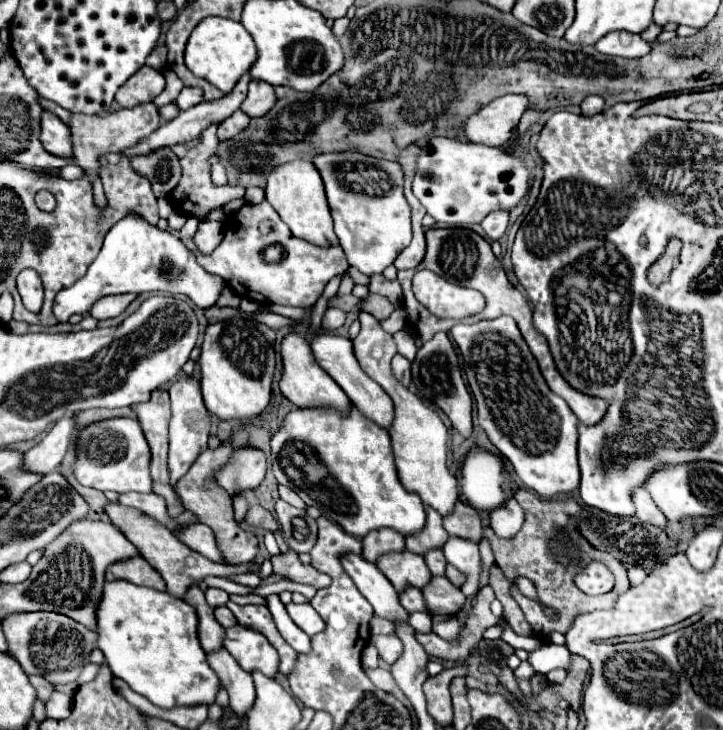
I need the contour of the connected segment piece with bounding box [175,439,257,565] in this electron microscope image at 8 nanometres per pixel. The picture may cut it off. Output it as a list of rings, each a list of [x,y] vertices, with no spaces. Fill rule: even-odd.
[[[231,439],[223,441],[217,449],[207,449],[199,455],[199,459],[191,465],[191,469],[187,471],[187,475],[183,479],[179,479],[179,483],[175,485],[183,505],[187,511],[191,511],[195,515],[195,521],[187,521],[187,523],[179,523],[177,525],[177,531],[191,525],[191,523],[203,523],[207,527],[213,529],[213,535],[215,535],[215,541],[217,541],[217,547],[223,555],[223,563],[225,565],[241,565],[241,563],[249,563],[255,559],[257,555],[257,539],[253,533],[245,533],[233,519],[233,501],[231,497],[219,489],[217,485],[213,483],[207,483],[211,479],[211,473],[215,469],[219,469],[223,463],[227,463],[227,455],[231,455]]]

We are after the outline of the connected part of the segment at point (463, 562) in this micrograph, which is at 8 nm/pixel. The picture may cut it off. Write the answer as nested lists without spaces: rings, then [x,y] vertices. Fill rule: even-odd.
[[[449,537],[447,543],[443,545],[445,559],[455,565],[459,571],[467,575],[467,583],[461,587],[461,591],[467,597],[477,594],[479,587],[479,573],[481,573],[481,559],[479,559],[479,549],[475,541],[459,539],[459,537]]]

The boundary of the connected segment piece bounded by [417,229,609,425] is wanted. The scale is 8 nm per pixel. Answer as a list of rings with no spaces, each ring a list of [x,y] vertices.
[[[429,229],[427,233],[427,255],[423,259],[423,263],[417,267],[417,269],[431,269],[433,273],[437,273],[439,277],[443,277],[445,281],[451,281],[451,283],[457,283],[457,285],[463,285],[463,287],[469,287],[469,289],[475,289],[479,291],[483,297],[485,297],[485,309],[477,315],[473,315],[471,319],[467,319],[469,323],[475,323],[475,321],[481,321],[481,319],[491,319],[491,317],[499,317],[499,315],[509,315],[515,319],[515,323],[519,325],[521,329],[521,335],[525,337],[531,353],[535,355],[535,359],[539,361],[539,367],[541,367],[541,373],[549,385],[549,389],[553,393],[557,393],[559,397],[563,397],[567,401],[567,405],[571,407],[571,411],[579,417],[579,421],[583,425],[597,425],[609,403],[605,399],[597,399],[597,397],[587,397],[585,393],[579,393],[575,391],[565,379],[563,375],[559,373],[559,369],[555,367],[555,361],[553,361],[553,355],[549,351],[549,345],[547,345],[547,339],[543,335],[539,335],[539,331],[535,331],[533,323],[531,323],[531,307],[529,307],[529,301],[525,295],[521,295],[507,279],[505,271],[503,271],[503,265],[499,263],[499,259],[493,255],[491,251],[491,245],[479,237],[477,233],[473,231],[467,231],[467,229]]]

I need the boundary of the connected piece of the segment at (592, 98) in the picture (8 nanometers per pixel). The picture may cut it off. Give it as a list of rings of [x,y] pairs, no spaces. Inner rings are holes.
[[[589,95],[589,97],[581,103],[581,115],[585,115],[585,117],[597,115],[597,113],[603,111],[603,105],[605,105],[605,101],[603,101],[599,95]]]

